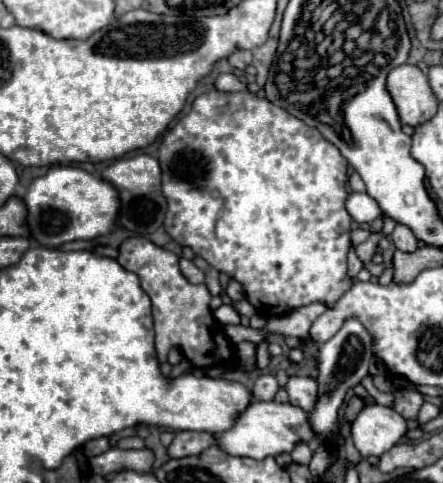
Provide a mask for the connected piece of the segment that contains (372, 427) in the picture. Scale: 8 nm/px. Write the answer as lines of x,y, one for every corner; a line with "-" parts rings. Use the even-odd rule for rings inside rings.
370,404
352,424
350,436
358,452
368,456
382,456
394,444
398,444
408,430
408,422
392,408

